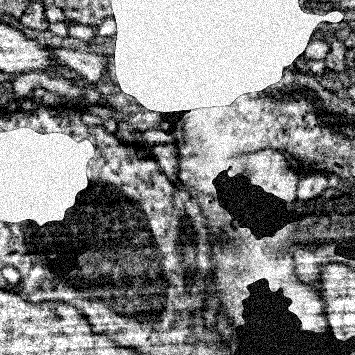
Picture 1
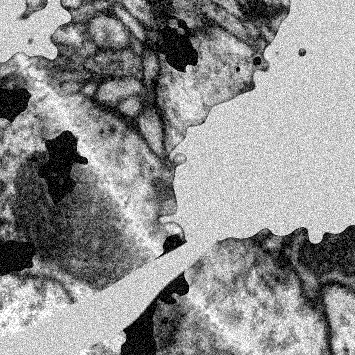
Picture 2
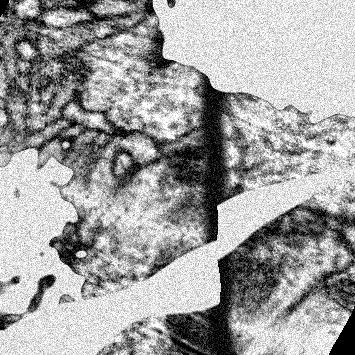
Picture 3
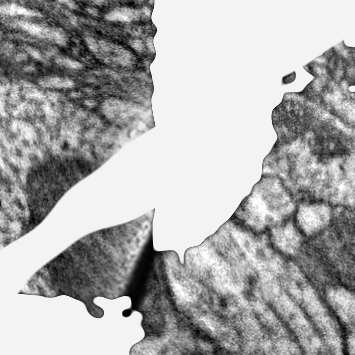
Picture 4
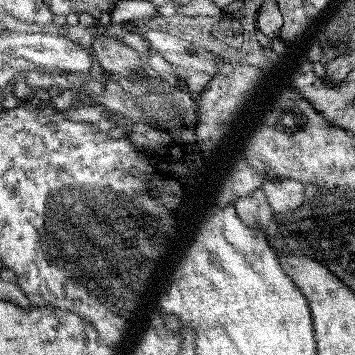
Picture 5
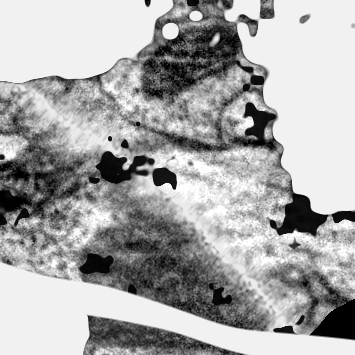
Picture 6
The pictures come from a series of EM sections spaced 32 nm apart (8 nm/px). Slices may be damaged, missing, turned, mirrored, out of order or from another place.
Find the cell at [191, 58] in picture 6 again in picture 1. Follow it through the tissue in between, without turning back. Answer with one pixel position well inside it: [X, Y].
[240, 104]

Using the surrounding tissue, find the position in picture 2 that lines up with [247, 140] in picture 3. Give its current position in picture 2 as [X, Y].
[244, 289]

